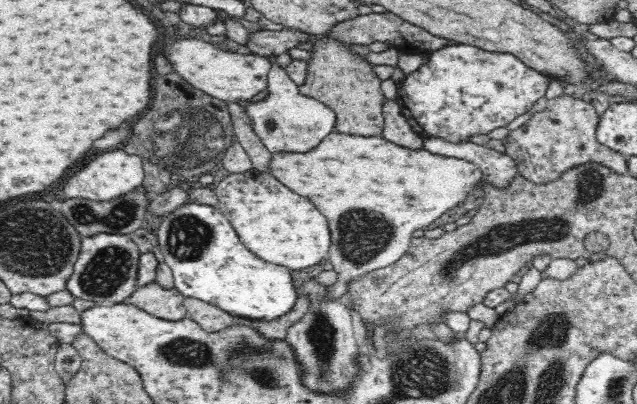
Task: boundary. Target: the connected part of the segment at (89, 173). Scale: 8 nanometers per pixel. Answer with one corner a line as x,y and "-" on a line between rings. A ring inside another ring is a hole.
116,148
116,150
106,150
98,154
88,164
84,164
78,172
68,176
62,192
66,198
88,198
88,200
104,202
104,200
118,198
133,188
139,187
143,184
143,178
143,159
138,155
128,154
125,150

